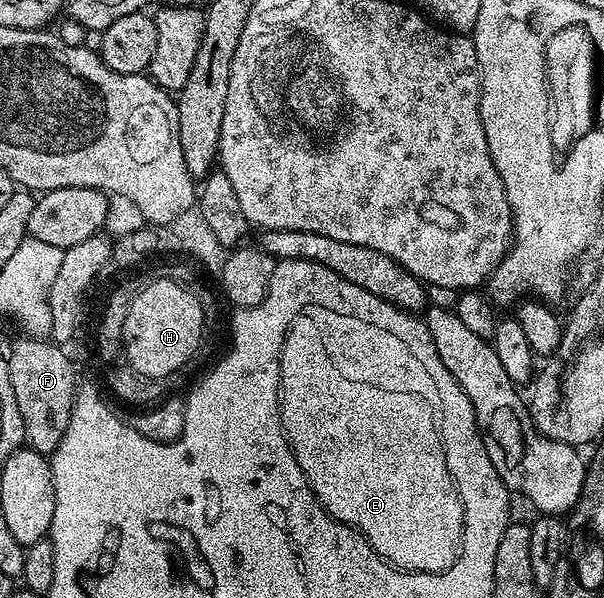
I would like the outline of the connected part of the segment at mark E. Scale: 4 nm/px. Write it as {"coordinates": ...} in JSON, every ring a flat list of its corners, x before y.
{"coordinates":[[307,308,300,312,293,324,289,328,289,333,285,335,285,345,281,348,281,427,285,430,285,437,289,439,289,448,295,454,295,458,299,462,299,466,303,470,303,474,307,478,309,488,317,495,318,502,329,515,337,520,342,520,351,528,356,528,369,545,376,550,383,560,388,560,390,565,396,566,407,572,442,572,447,570,457,561,457,553,461,551,461,535,465,529,465,515,463,514,463,506,461,499,457,493,456,486,453,485,451,474,447,470,447,462,445,455,441,449,441,434,439,431,439,420,437,417,436,408,437,391,435,390,435,382,431,382,431,374,427,374,425,367,419,363,419,358,415,358,415,354,411,354,411,350,407,350,407,346,403,342,399,342,399,338,395,338,395,334,387,334,387,330,379,330,379,326,371,326,371,322,359,322,359,318,355,314,348,312,336,312,330,308]]}

